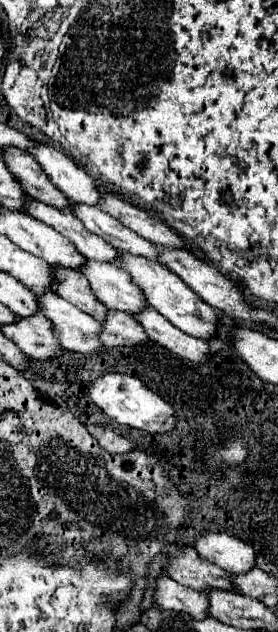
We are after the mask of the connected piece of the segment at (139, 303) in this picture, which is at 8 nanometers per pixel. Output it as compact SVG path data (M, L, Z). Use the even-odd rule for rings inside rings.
M87 260L85 272L89 284L95 290L95 296L111 310L139 314L149 308L149 302L141 288L131 280L129 272L115 264Z

